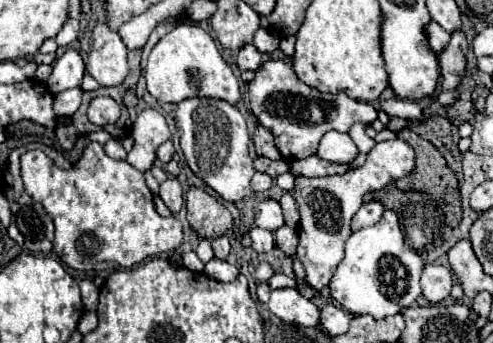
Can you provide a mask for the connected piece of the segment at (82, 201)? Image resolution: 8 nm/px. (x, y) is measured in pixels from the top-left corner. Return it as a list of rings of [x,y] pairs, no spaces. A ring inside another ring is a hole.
[[[95,141],[87,145],[79,163],[69,171],[55,167],[55,163],[49,157],[45,157],[43,151],[27,151],[21,157],[21,177],[25,183],[25,191],[35,201],[39,201],[53,219],[55,223],[53,251],[71,269],[77,271],[131,269],[133,265],[145,261],[147,257],[157,257],[161,253],[175,251],[183,243],[181,223],[175,217],[165,219],[155,211],[153,195],[145,185],[145,175],[127,161],[117,161],[105,155],[103,147]]]

